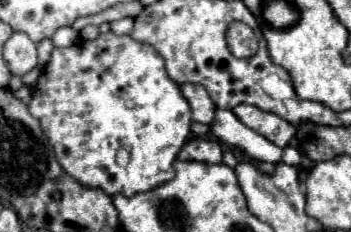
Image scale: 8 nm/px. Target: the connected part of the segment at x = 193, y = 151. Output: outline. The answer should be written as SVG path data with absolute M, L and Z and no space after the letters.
M192 138L180 150L178 160L194 160L194 162L220 164L222 162L222 148L220 148L218 142L210 142L210 140L202 140L202 138Z

